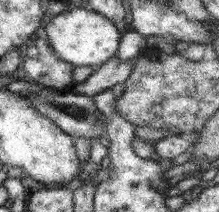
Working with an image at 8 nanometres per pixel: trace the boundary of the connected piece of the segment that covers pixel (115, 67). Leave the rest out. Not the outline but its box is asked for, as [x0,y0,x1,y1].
[71,55,133,97]

